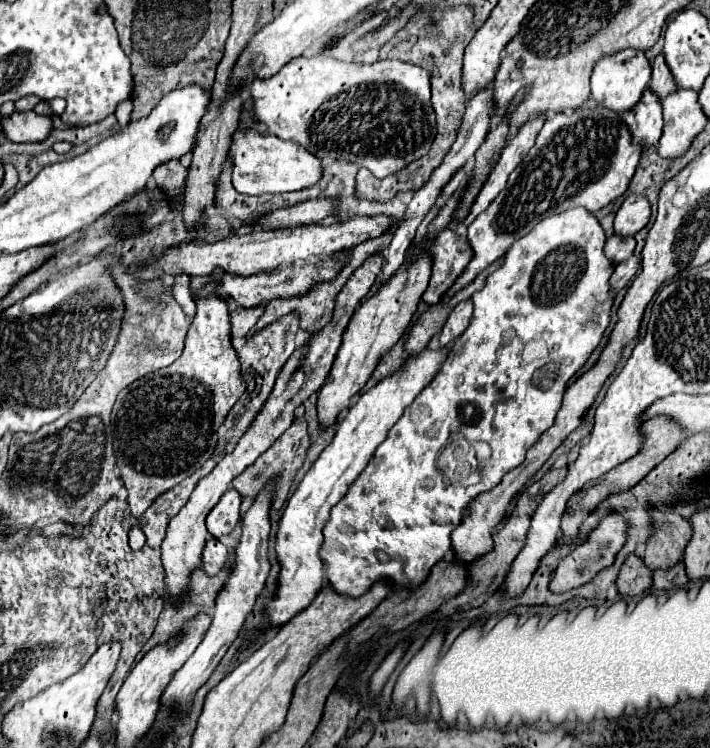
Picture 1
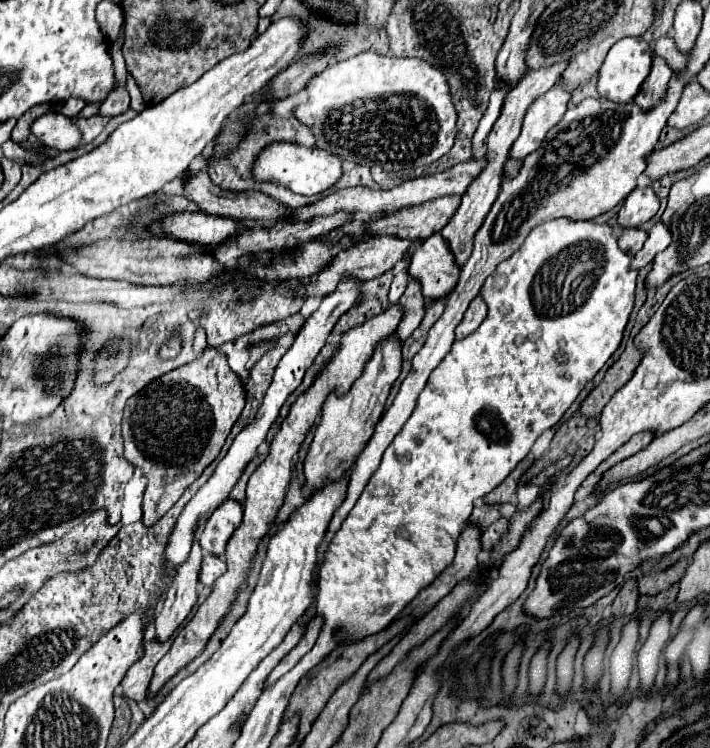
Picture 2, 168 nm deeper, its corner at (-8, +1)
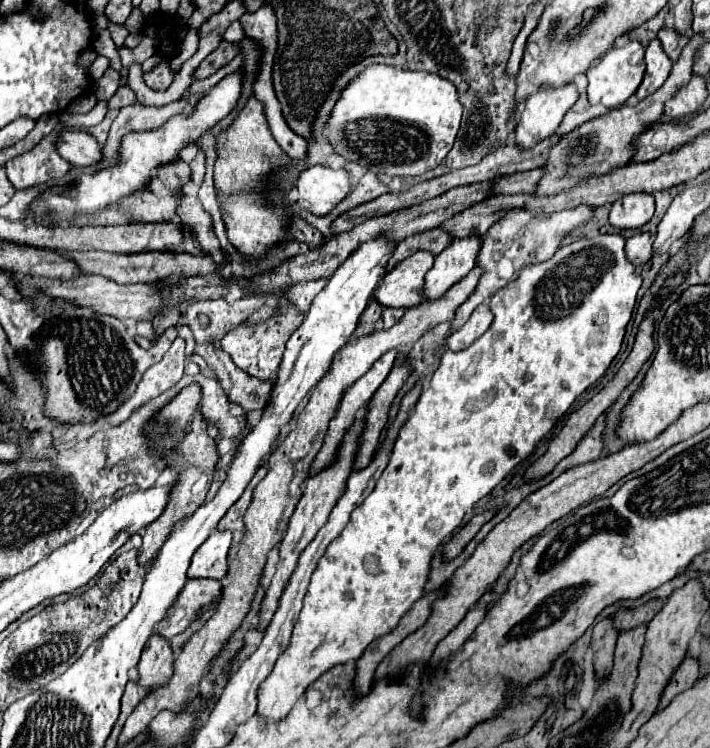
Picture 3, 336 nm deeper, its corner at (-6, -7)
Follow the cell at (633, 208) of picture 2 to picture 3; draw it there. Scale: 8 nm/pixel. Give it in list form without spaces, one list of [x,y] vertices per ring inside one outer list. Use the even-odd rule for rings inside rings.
[[[630,193],[614,201],[610,223],[618,229],[640,229],[654,215],[654,197],[650,193]]]

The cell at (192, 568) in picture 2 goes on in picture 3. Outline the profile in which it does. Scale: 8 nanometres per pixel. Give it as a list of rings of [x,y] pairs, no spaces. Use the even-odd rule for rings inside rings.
[[[152,635],[138,663],[138,671],[140,671],[138,685],[144,691],[148,691],[168,683],[168,679],[172,677],[172,661],[174,657],[172,657],[170,641],[162,635]]]

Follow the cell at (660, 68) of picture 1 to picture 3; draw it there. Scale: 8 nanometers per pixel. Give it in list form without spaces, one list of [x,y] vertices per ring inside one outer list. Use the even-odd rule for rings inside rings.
[[[662,27],[662,29],[658,31],[658,39],[660,39],[662,47],[664,47],[664,53],[666,53],[672,61],[678,59],[682,47],[688,43],[688,37],[686,37],[686,35],[678,35],[674,29],[668,29],[668,27]]]

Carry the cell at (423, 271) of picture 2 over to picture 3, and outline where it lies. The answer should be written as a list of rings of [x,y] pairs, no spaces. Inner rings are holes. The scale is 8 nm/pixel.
[[[426,251],[414,253],[412,257],[404,259],[390,273],[384,275],[384,283],[374,293],[374,299],[378,303],[382,303],[384,307],[414,307],[414,305],[418,305],[424,297],[424,277],[432,269],[432,265],[434,265],[434,255],[432,253],[426,253]]]

